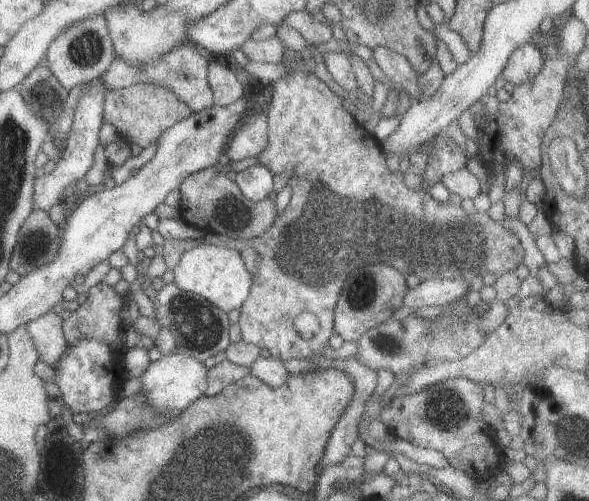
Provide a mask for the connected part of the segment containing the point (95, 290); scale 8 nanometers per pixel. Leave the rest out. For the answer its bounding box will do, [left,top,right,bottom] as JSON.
[62,282,125,347]

